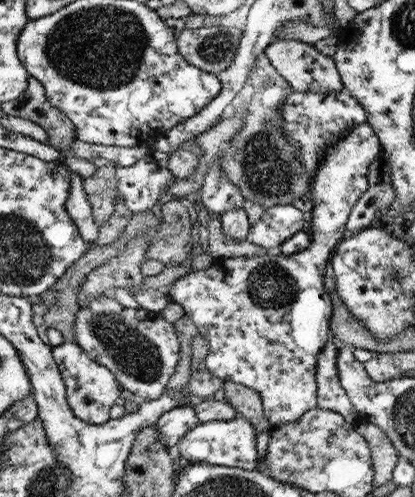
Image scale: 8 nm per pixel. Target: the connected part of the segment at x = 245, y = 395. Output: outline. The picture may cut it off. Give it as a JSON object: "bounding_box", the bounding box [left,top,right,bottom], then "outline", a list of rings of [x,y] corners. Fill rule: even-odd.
{"bounding_box":[223,382,274,432],"outline":[[[224,382],[223,392],[225,399],[231,406],[235,407],[239,416],[245,417],[259,432],[268,430],[271,432],[274,427],[265,418],[262,400],[257,391],[233,382]]]}

